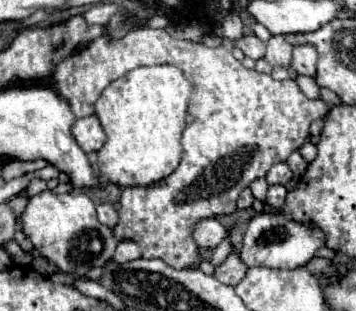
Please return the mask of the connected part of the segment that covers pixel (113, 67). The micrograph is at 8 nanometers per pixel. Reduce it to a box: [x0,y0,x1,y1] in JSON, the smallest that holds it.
[54,28,330,268]

